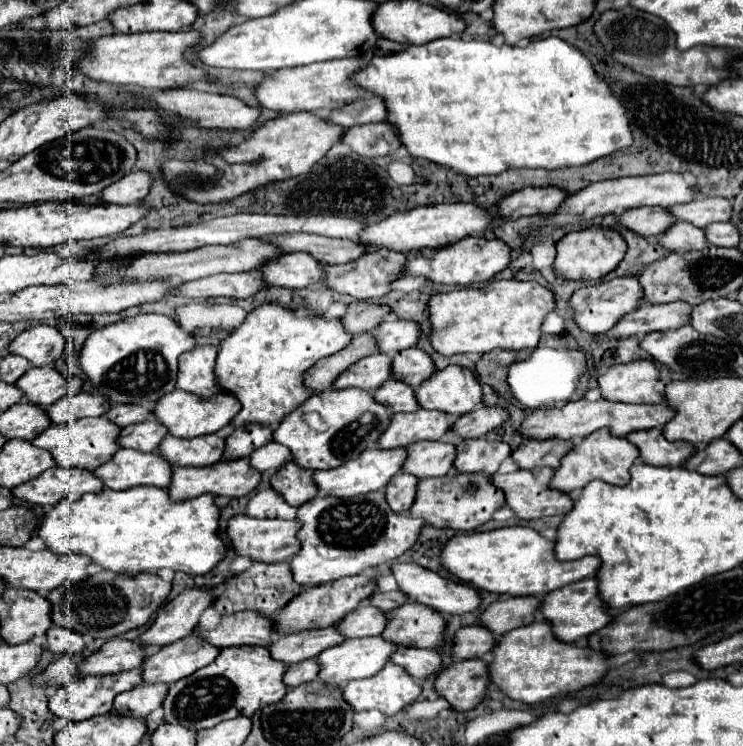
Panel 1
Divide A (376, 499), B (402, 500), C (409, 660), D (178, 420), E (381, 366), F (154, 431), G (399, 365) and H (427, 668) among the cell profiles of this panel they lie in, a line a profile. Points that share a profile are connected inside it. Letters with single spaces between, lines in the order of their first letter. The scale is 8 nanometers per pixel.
A
B
C H
D
E
F
G

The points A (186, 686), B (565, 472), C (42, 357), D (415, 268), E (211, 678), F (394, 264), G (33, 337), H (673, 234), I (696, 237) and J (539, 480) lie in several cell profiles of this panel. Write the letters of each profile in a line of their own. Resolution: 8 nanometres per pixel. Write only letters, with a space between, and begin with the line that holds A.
A E
B
C G
D
F
H I
J

